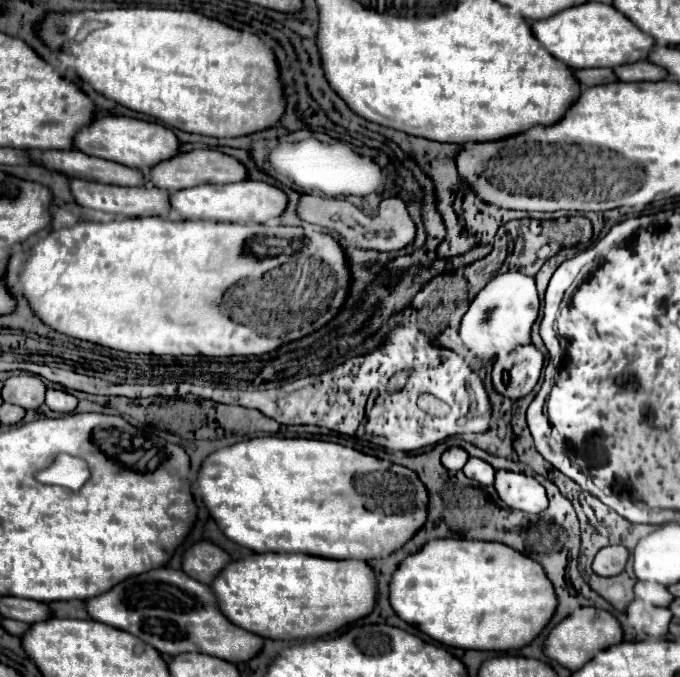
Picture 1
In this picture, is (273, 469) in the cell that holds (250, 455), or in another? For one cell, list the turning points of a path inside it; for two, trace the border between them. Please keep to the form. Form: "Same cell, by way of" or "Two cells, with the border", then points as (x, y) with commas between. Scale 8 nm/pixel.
Same cell, by way of (260, 466)

